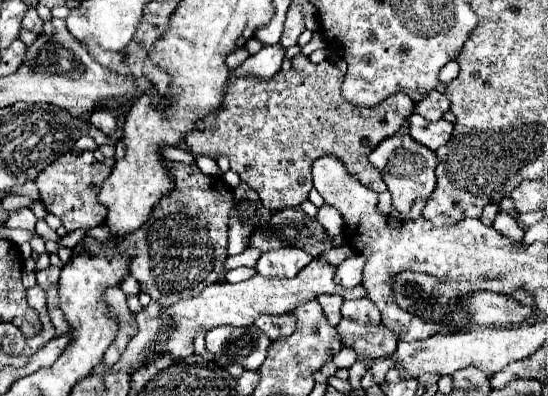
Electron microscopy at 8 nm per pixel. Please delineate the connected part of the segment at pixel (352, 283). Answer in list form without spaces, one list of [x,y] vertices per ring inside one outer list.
[[[354,254],[336,266],[334,282],[342,288],[356,288],[362,278],[362,268],[364,268],[364,258]]]

